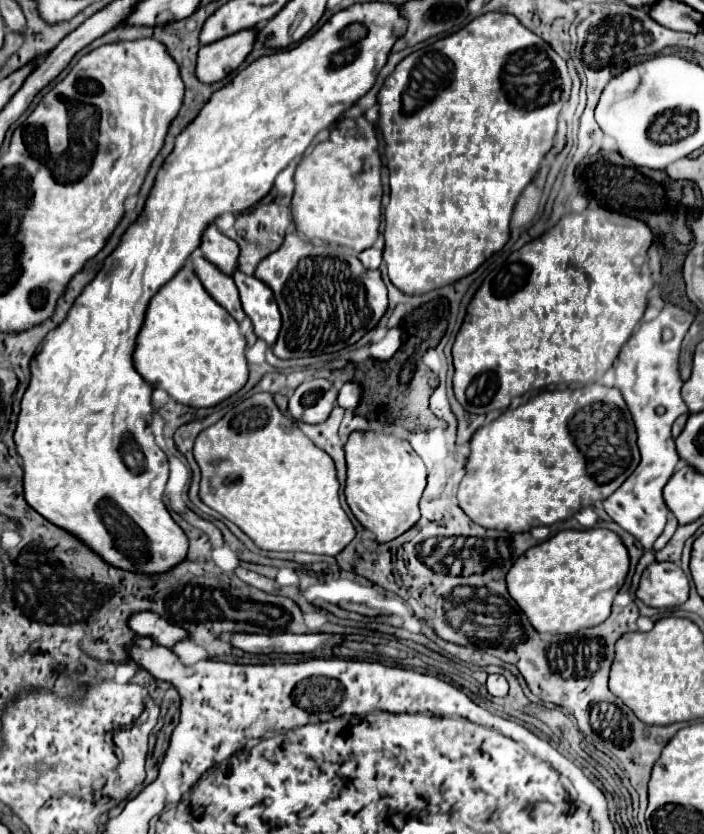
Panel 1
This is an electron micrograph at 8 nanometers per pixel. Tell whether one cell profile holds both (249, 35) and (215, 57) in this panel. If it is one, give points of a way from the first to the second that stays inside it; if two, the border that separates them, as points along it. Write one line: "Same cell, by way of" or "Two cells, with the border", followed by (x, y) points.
Same cell, by way of (223, 53)

